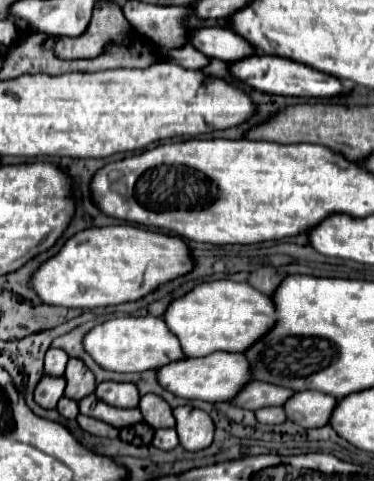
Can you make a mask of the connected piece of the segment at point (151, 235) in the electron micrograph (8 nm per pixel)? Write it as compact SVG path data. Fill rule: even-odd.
M118 224L88 228L72 236L54 258L38 268L32 286L46 304L64 308L102 308L136 302L162 284L192 270L194 258L182 238Z

